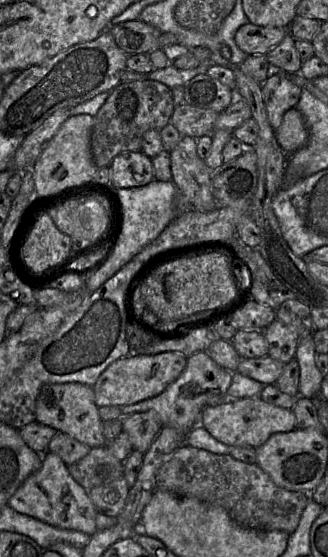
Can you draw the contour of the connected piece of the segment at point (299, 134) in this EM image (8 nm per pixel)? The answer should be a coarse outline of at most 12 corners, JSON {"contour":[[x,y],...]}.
{"contour":[[301,112],[284,114],[275,137],[287,155],[304,147],[309,133]]}

